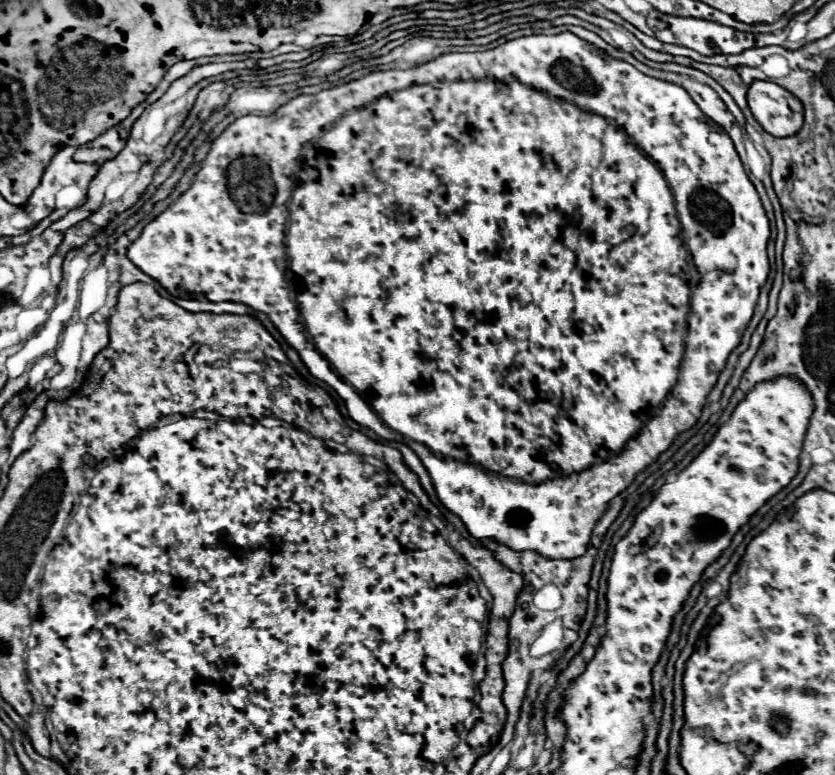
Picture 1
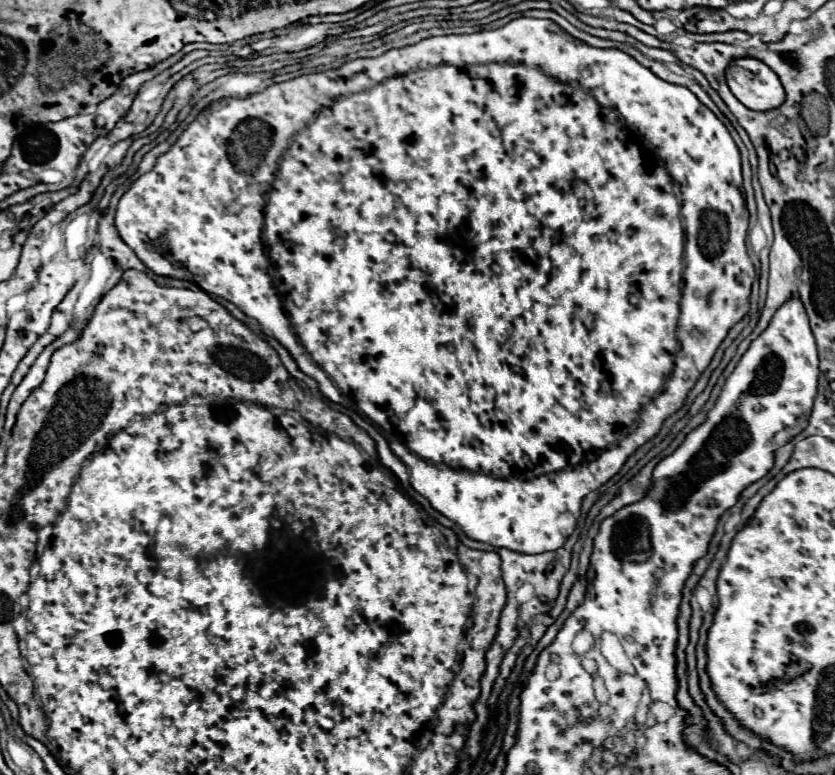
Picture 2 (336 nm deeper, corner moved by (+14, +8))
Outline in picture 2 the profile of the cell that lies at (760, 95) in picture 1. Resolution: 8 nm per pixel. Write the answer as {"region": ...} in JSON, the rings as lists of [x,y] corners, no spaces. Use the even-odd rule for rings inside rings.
{"region":[[[733,60],[725,70],[725,78],[733,96],[749,110],[775,110],[785,102],[785,90],[777,74],[761,60]]]}

